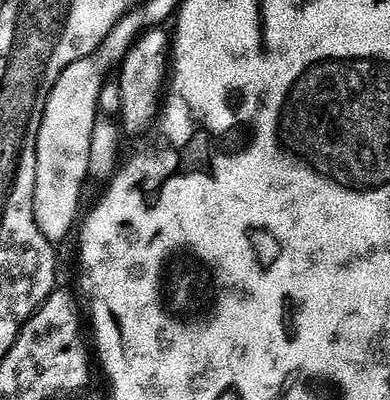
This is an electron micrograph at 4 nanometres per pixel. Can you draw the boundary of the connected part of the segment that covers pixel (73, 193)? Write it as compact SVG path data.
M117 25L91 58L83 58L70 64L70 68L62 72L58 84L54 84L48 97L36 145L38 168L34 216L42 236L46 236L46 240L53 244L66 241L68 233L76 226L76 217L80 214L80 193L84 190L84 181L90 178L90 144L100 108L100 93L106 85L104 73L111 62L116 64L124 58L138 38L138 31L127 26Z

